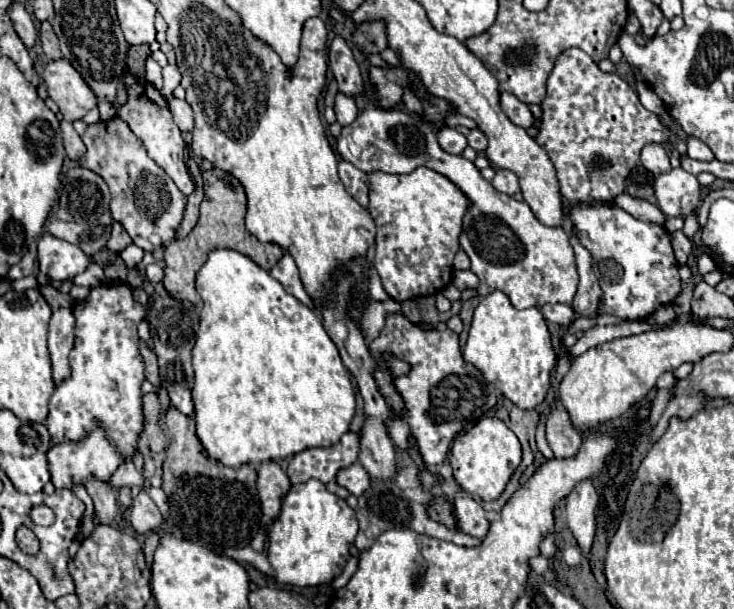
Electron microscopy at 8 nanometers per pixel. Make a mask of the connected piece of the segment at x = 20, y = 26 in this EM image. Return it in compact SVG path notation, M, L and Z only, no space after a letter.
M14 1L14 5L10 7L8 15L10 15L10 19L12 19L12 23L14 23L14 29L16 29L18 37L22 39L22 43L24 43L28 49L32 49L34 43L36 43L36 39L38 39L38 33L36 33L36 27L34 27L30 15L26 13L26 9L24 9L18 1Z

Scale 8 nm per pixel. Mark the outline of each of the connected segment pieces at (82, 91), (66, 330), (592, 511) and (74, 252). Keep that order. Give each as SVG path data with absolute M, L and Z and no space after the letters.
M58 59L44 67L44 83L48 87L50 99L60 107L66 121L82 119L92 107L96 107L98 97L88 89L88 83L76 73L70 61Z
M58 309L50 319L48 333L48 349L52 355L52 377L56 385L70 377L68 355L72 347L74 347L74 315L70 309Z
M592 479L576 483L572 493L566 497L568 527L584 553L588 553L592 547L596 531L596 507L598 507L598 493L594 489Z
M42 235L38 241L38 263L40 273L54 281L64 281L80 275L88 267L90 259L78 245L52 235Z

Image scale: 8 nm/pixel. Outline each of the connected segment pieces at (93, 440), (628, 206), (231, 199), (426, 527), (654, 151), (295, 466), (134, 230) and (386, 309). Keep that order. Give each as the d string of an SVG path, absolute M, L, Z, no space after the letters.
M98 425L94 431L90 431L84 439L80 441L62 441L60 445L54 445L48 451L48 463L50 463L50 473L52 473L52 483L56 489L60 487L70 487L72 481L84 483L88 477L98 477L102 481L108 481L110 475L118 469L122 457L108 439L108 433L102 425Z
M626 191L620 193L620 195L616 195L614 203L620 209L624 209L626 213L630 213L632 217L640 219L640 221L652 221L652 223L664 225L664 213L658 209L658 205L652 205L652 203L648 203L644 199L636 199L636 197L628 195Z
M212 167L210 171L202 173L204 179L204 201L200 205L200 219L196 223L196 227L192 229L192 233L186 239L174 239L164 253L164 261L166 261L166 269L164 269L164 287L166 291L176 297L176 299L186 299L192 301L194 305L200 301L196 289L194 289L194 275L198 273L198 269L202 267L202 263L206 261L206 253L212 249L236 249L244 255L248 255L252 261L256 261L264 271L270 271L278 259L284 255L282 249L276 243L260 243L256 237L252 237L246 227L244 227L244 215L246 215L246 193L242 183L232 177L230 173Z
M372 477L370 481L370 489L364 491L360 497L358 497L358 507L356 507L356 517L358 517L358 523L360 523L360 531L356 535L356 547L362 551L362 549L368 549L372 545L372 541L380 535L380 531L386 531L386 529L412 529L416 533L424 533L424 535L430 535L430 537L436 537L436 539L442 539L442 541L450 541L450 543L456 543L456 545L462 545L462 547L476 547L480 545L480 539L468 535L468 533L460 533L460 531L450 531L446 529L444 525L432 521L424 509L424 505L408 499L408 497L400 497L398 489L390 483L390 481L380 481L378 477Z
M650 143L642 149L640 153L640 163L650 171L654 173L655 176L660 175L660 173L668 173L670 167L670 161L668 161L668 151L664 145L660 143Z
M344 433L336 445L310 447L296 453L286 469L290 483L304 483L312 477L328 483L336 471L358 461L358 433Z
M118 117L98 121L88 125L82 141L88 151L80 159L80 165L98 173L106 181L112 195L112 219L122 223L134 245L142 247L144 251L154 251L172 241L186 209L186 197L164 173L164 169L160 169L156 161L148 157L144 143L130 131L130 127Z
M388 299L384 303L378 303L378 301L368 301L366 303L366 309L364 309L364 317L362 317L362 325L364 325L364 331L366 331L366 341L374 341L380 333L380 329L384 327L384 317L388 313L396 313L401 310L401 303L394 301L394 299Z

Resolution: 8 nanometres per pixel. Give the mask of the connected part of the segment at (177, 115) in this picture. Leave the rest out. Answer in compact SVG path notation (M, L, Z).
M174 97L171 101L168 101L168 107L176 125L182 131L188 133L188 131L194 129L194 113L192 113L192 109L185 99Z

